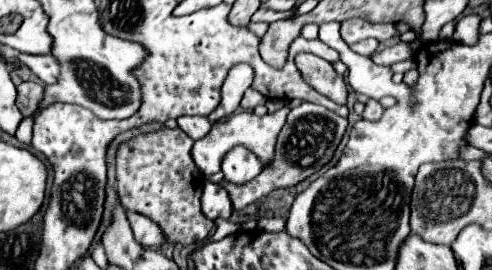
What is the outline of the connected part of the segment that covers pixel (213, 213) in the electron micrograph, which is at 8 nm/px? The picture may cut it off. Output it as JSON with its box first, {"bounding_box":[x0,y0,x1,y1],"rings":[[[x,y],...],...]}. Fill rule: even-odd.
{"bounding_box":[201,182,233,222],"rings":[[[205,182],[201,206],[203,206],[203,214],[213,222],[215,220],[229,220],[229,216],[233,212],[233,204],[227,196],[227,190],[221,188],[219,184],[213,184],[213,182]]]}

